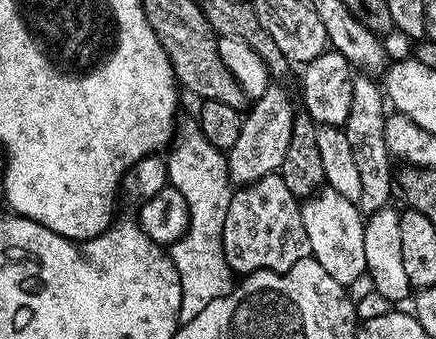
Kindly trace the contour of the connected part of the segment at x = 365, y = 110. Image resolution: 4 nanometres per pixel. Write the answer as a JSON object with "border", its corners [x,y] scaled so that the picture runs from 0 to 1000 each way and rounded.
{"border":[[[821,215],[812,221],[810,263],[807,263],[807,301],[800,313],[798,345],[787,363],[787,386],[791,401],[798,404],[798,422],[810,428],[810,463],[814,466],[817,510],[826,525],[826,581],[821,584],[819,605],[823,622],[833,637],[849,637],[869,617],[885,611],[894,596],[894,575],[904,569],[904,499],[897,499],[899,481],[897,460],[885,437],[883,410],[878,404],[878,381],[885,354],[885,298],[874,268],[874,260],[860,248],[865,245],[851,224],[837,215]]]}

